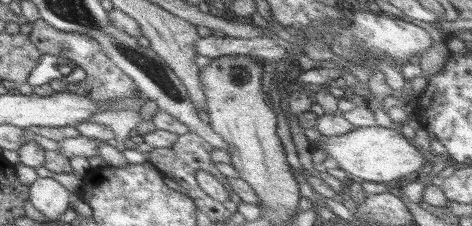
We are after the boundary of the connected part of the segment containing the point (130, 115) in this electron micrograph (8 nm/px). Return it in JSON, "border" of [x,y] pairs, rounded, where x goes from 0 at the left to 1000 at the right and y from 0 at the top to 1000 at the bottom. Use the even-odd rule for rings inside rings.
{"border":[[[284,469],[275,487],[206,491],[184,535],[229,558],[242,584],[239,615],[254,659],[261,624],[271,606],[271,584],[297,540],[292,482],[292,469]]]}

